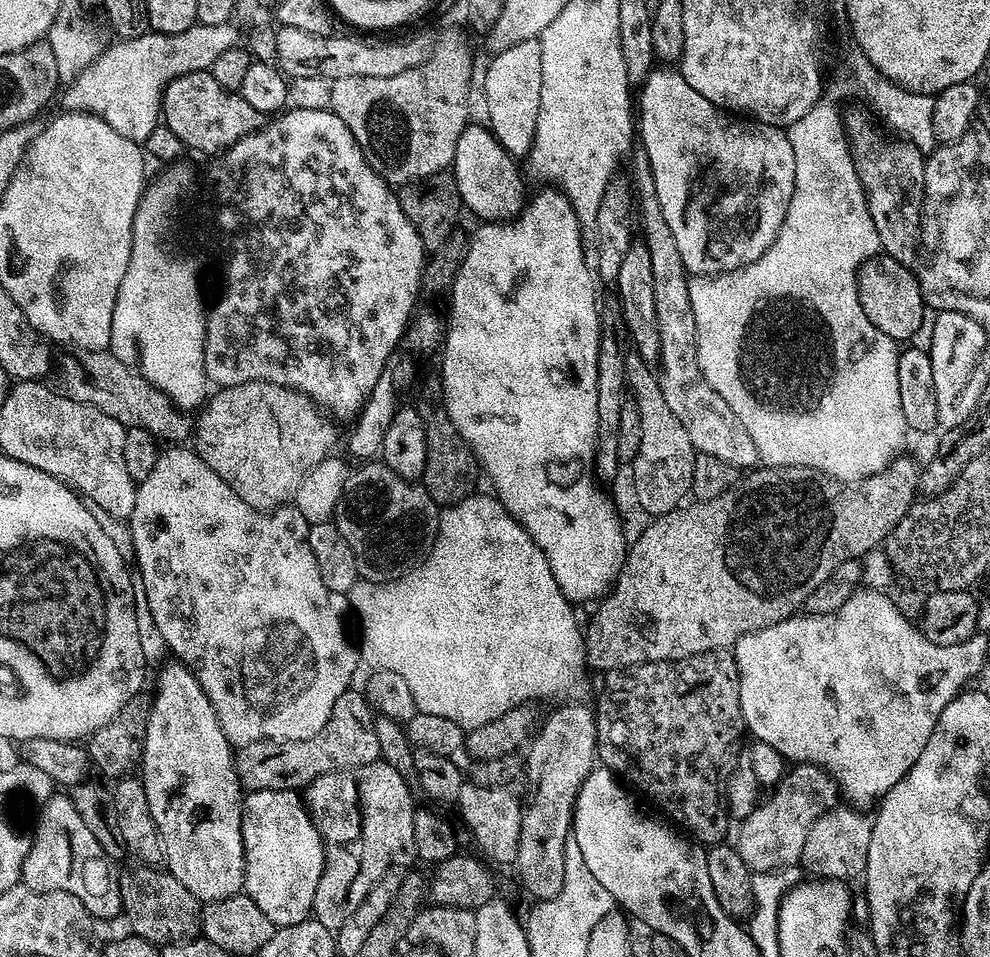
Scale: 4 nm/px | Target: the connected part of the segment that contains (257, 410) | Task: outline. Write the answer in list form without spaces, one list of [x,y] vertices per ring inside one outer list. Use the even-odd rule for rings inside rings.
[[[265,380],[229,384],[214,392],[199,409],[200,417],[194,420],[196,455],[253,510],[279,510],[295,501],[303,480],[330,452],[328,447],[332,444],[332,428],[327,424],[329,421],[322,415],[321,409],[313,404],[310,397],[284,384],[271,384]]]

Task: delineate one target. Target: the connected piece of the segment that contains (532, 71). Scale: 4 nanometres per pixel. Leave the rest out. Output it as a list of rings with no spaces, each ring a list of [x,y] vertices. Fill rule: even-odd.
[[[529,42],[495,53],[491,57],[492,65],[484,76],[484,96],[488,99],[487,123],[492,135],[509,150],[525,149],[536,136],[540,91],[544,85],[540,75],[540,49],[539,43]]]

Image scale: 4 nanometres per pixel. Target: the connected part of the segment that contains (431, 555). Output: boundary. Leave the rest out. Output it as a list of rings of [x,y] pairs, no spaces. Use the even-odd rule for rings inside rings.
[[[470,495],[462,502],[447,505],[441,511],[436,541],[419,568],[413,568],[402,578],[392,580],[389,584],[371,584],[368,580],[359,579],[350,593],[351,611],[360,615],[360,628],[364,631],[358,639],[358,652],[363,663],[365,660],[372,664],[368,666],[373,669],[385,668],[394,670],[394,674],[402,674],[420,712],[434,714],[465,730],[496,720],[511,708],[527,705],[527,700],[532,700],[535,696],[560,696],[563,692],[570,691],[579,682],[580,675],[586,672],[586,636],[582,631],[582,624],[580,628],[572,613],[573,605],[562,594],[550,570],[550,562],[546,562],[546,554],[542,554],[542,550],[532,541],[531,534],[508,513],[508,509],[495,495],[480,495]]]

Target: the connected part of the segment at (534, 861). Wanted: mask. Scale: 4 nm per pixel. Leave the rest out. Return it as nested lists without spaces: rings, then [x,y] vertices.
[[[591,707],[588,708],[560,708],[548,716],[548,721],[535,733],[531,741],[532,749],[528,752],[528,768],[534,775],[540,776],[536,784],[536,793],[532,801],[526,804],[520,812],[520,833],[518,834],[518,854],[515,867],[520,868],[520,880],[524,888],[533,897],[533,901],[554,900],[564,886],[566,878],[566,862],[564,861],[564,847],[570,839],[572,814],[576,806],[576,796],[580,793],[582,782],[597,763],[596,755],[596,718]]]

